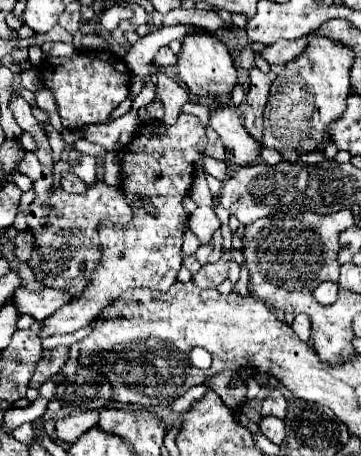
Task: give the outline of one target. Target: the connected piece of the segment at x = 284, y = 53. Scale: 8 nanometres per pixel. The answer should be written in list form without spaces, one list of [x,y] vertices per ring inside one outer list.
[[[301,37],[299,41],[279,41],[271,47],[265,47],[263,51],[259,51],[259,55],[269,63],[269,65],[287,65],[289,61],[293,61],[299,53],[303,53],[303,49],[307,47],[307,37]]]

